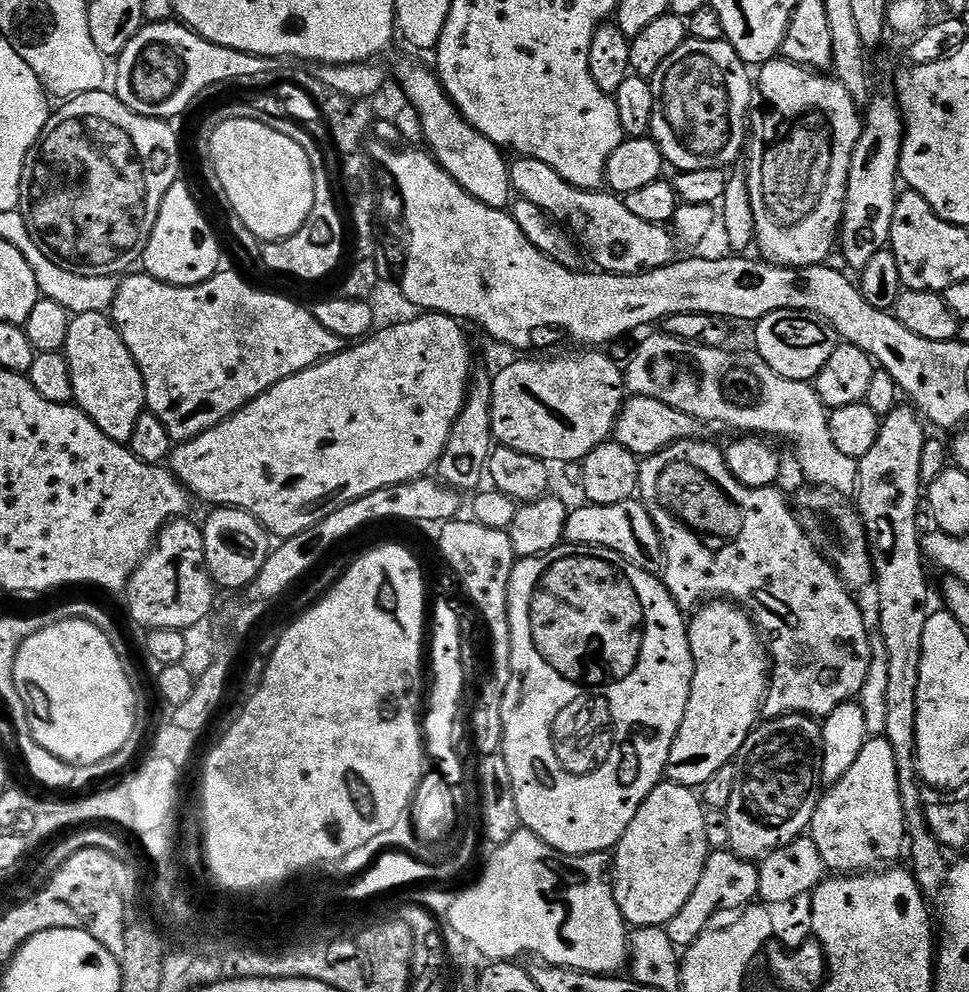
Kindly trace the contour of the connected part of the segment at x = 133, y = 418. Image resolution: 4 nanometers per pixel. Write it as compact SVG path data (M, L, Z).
M105 313L82 314L72 316L70 330L66 334L63 354L68 359L70 366L70 382L72 383L72 398L75 407L89 416L90 419L114 442L127 445L134 434L134 425L138 423L138 418L146 411L146 401L144 398L144 379L140 373L140 368L134 362L126 342L122 342L120 331Z

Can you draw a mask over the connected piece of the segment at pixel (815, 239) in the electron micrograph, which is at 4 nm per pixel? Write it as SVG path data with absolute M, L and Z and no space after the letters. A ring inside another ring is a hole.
M777 58L775 60L771 60L769 64L763 65L759 69L758 72L758 96L764 99L764 104L768 107L768 113L764 116L764 121L760 124L760 129L755 129L754 135L750 140L750 156L752 152L752 161L749 164L746 164L746 171L748 173L748 185L750 186L750 206L752 207L752 226L754 229L754 244L758 249L760 247L759 255L763 257L767 263L770 264L781 264L783 268L809 268L810 266L814 266L815 264L823 264L829 254L831 254L838 244L838 233L840 231L840 225L844 219L844 199L846 198L846 194L848 193L848 175L850 174L850 166L852 165L852 155L854 154L854 150L856 149L856 144L860 141L860 133L862 131L862 116L861 113L854 106L854 102L850 98L850 94L846 94L846 86L842 86L839 80L833 78L828 74L821 74L819 71L813 70L811 68L803 68L802 66L798 66L797 64L791 64L789 60L785 60L783 58Z

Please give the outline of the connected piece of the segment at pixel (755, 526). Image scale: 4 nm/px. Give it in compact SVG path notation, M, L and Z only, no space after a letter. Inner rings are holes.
M708 438L680 440L677 444L663 448L658 454L647 457L640 466L640 487L638 496L648 506L650 518L654 518L654 526L658 526L658 534L664 543L664 570L662 579L674 602L682 610L695 610L705 602L726 600L741 608L752 617L761 637L766 641L770 657L770 679L768 695L764 697L763 715L768 718L789 716L791 712L800 712L804 716L823 718L829 716L838 706L855 701L862 690L862 682L866 682L868 667L872 661L872 640L868 636L868 628L864 625L864 616L858 605L852 601L853 593L849 591L840 573L833 568L829 560L810 542L810 538L802 530L793 505L779 492L779 487L751 488L742 486L734 474L730 474L728 463L722 448L711 444Z

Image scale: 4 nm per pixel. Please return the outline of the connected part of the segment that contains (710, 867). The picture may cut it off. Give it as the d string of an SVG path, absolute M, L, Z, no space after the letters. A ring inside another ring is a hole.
M712 850L708 853L708 861L702 870L702 879L698 882L694 894L690 894L686 906L670 918L666 925L670 934L670 942L674 942L677 949L686 950L694 941L709 931L712 919L719 912L739 913L749 907L760 894L760 869L751 860L744 860L730 850Z

